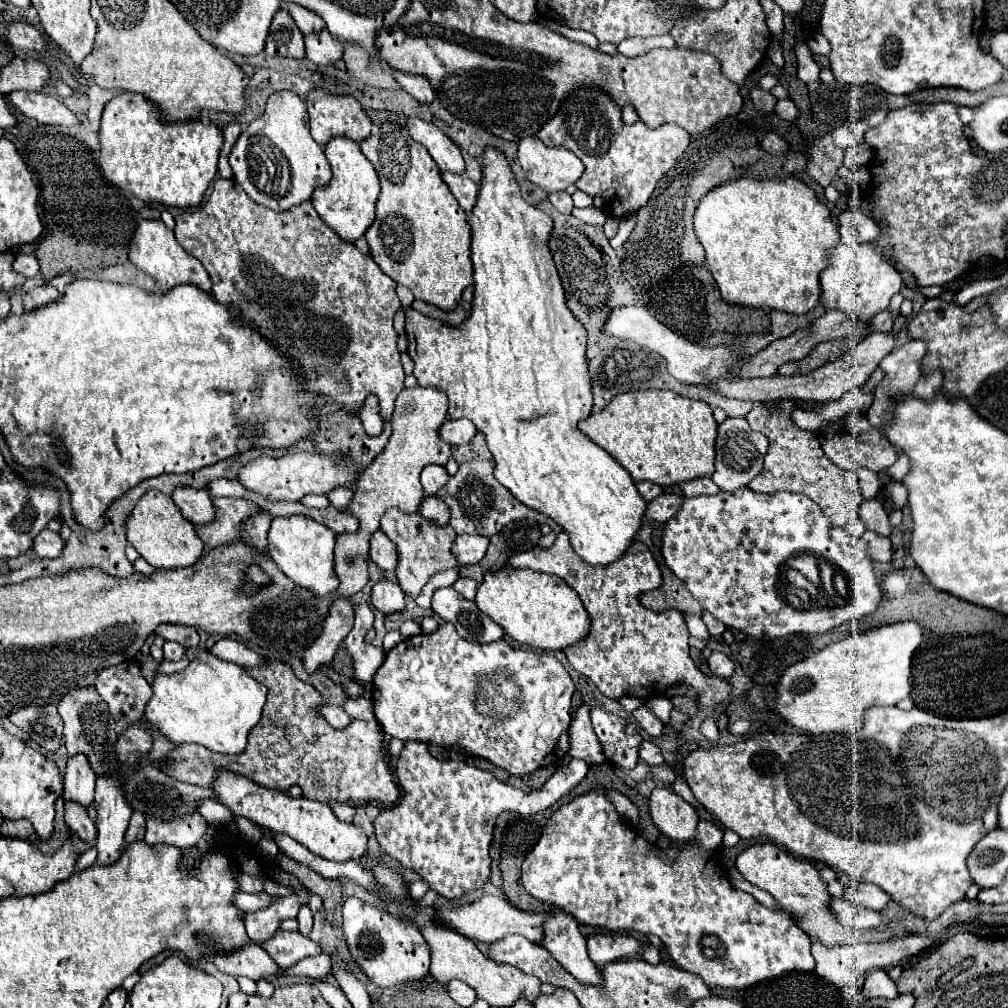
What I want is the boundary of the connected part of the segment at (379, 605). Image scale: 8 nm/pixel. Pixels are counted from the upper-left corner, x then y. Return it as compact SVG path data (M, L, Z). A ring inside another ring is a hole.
M382 578L380 582L376 582L372 586L370 600L372 600L374 608L380 610L382 614L392 614L392 612L404 610L404 592L396 582L392 582L388 578Z

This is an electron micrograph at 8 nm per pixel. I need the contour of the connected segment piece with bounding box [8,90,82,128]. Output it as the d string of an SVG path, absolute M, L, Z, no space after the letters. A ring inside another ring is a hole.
M18 90L18 92L8 94L8 98L10 98L10 102L14 106L18 106L18 110L22 110L26 116L30 116L30 118L34 118L38 122L58 124L58 126L64 126L64 128L82 128L76 114L70 112L54 96L48 96L44 92Z

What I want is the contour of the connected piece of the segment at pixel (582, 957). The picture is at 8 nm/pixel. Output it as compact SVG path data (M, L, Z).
M552 912L544 926L542 946L580 982L602 988L602 972L590 960L586 938L578 930L578 922L564 912Z

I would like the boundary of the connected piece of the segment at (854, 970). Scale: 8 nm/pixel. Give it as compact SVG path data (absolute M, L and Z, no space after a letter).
M900 934L898 938L894 936L892 940L880 942L880 944L846 944L846 946L834 946L834 948L822 946L822 942L812 942L812 954L816 958L816 968L814 970L824 980L828 980L828 982L832 982L836 986L846 986L846 984L852 984L858 976L866 974L868 970L872 970L872 968L890 968L890 966L898 964L900 958L918 954L926 946L930 946L930 940L924 940L924 938L914 936L914 934Z

